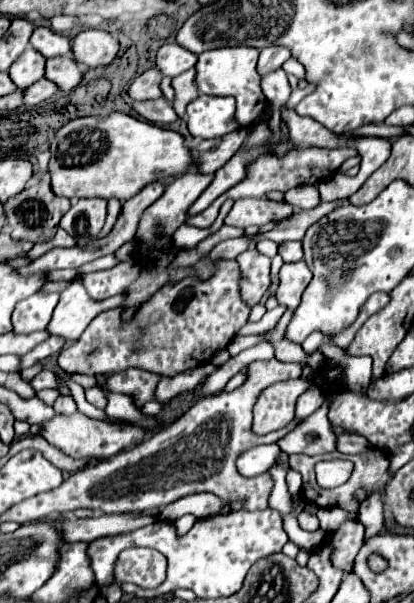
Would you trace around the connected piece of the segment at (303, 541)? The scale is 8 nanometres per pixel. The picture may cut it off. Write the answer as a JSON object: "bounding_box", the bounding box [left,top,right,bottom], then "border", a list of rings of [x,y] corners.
{"bounding_box":[282,496,325,552],"border":[[[298,496],[297,499],[293,499],[293,512],[282,516],[283,528],[290,541],[293,541],[300,550],[310,552],[321,545],[321,541],[325,539],[325,533],[321,529],[313,531],[313,533],[301,529],[298,524],[297,515],[302,510],[302,505]]]}

